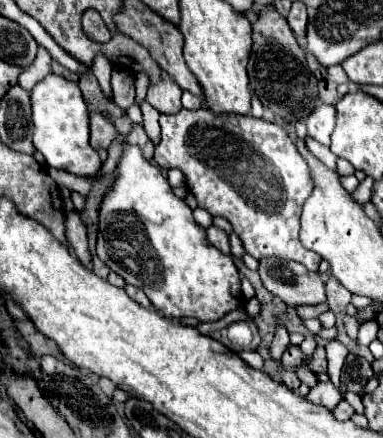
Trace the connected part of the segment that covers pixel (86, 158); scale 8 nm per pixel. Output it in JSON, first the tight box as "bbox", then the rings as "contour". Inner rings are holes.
{"bbox":[33,74,101,178],"contour":[[[47,74],[33,90],[33,144],[45,156],[47,164],[53,168],[67,170],[75,176],[99,178],[101,158],[89,146],[89,110],[81,96],[81,90],[75,82],[69,82],[57,74]]]}

